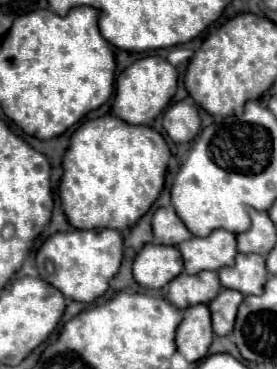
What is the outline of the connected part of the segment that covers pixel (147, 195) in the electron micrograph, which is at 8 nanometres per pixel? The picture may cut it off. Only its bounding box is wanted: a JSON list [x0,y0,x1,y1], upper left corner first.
[60,115,170,231]

